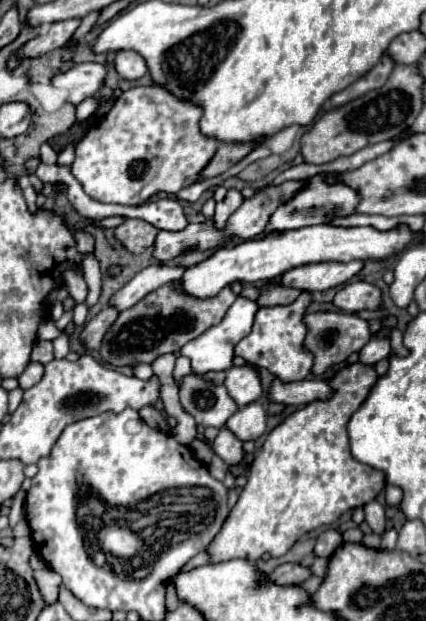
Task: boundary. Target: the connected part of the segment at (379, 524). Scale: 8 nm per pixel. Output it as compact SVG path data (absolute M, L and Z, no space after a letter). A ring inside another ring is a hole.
M371 500L367 502L367 506L363 506L365 510L365 522L373 528L373 532L377 534L385 534L385 508L377 502L377 500Z

